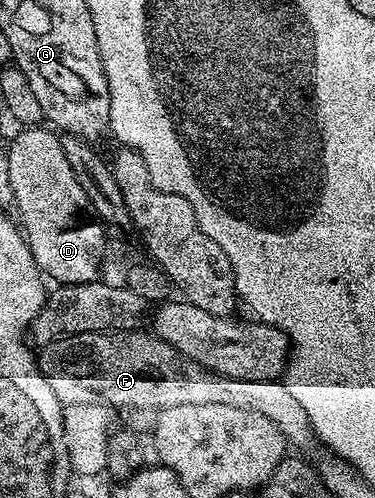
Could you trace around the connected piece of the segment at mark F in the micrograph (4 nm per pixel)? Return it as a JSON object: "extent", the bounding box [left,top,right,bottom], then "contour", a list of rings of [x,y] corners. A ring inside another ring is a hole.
{"extent":[37,329,316,451],"contour":[[[142,329],[80,333],[55,339],[41,348],[42,355],[40,351],[37,356],[38,370],[58,402],[66,407],[100,405],[161,413],[176,409],[176,405],[228,405],[232,409],[255,411],[272,421],[291,448],[310,451],[316,447],[310,419],[288,393],[285,382],[240,381],[215,375],[186,359],[162,339],[138,330]]]}

